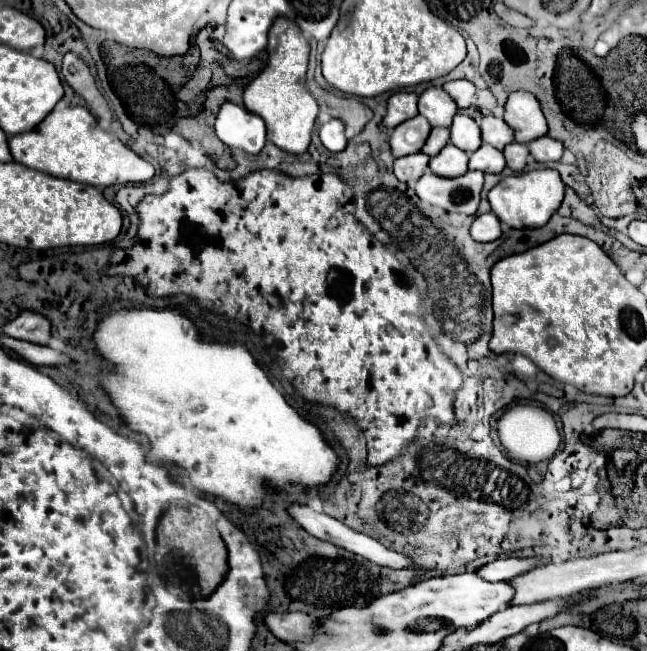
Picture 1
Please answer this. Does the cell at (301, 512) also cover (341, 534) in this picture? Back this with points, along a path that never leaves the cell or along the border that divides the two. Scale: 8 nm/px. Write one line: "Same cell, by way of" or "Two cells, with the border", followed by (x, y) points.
Same cell, by way of (321, 519)

